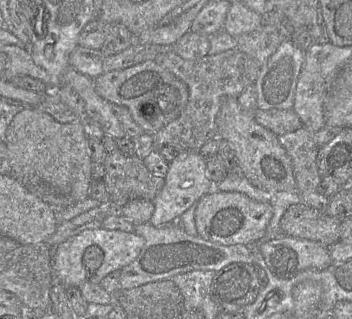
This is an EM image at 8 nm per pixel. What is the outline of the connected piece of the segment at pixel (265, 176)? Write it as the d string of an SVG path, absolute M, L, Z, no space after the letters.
M228 97L223 101L216 125L217 136L231 145L238 167L253 186L266 191L296 189L292 160L280 144L278 136L258 124L253 114L244 112L237 97Z

